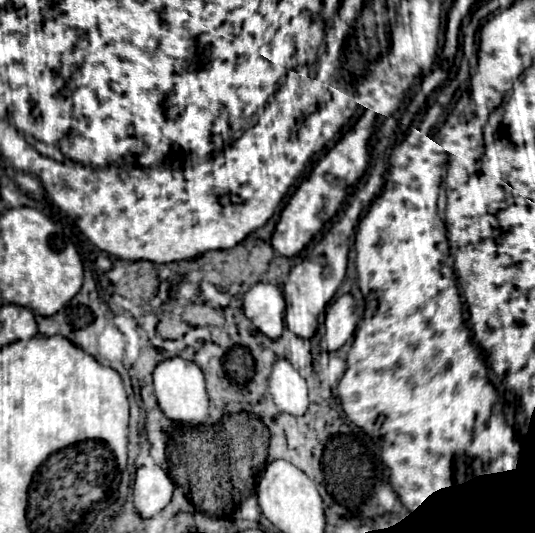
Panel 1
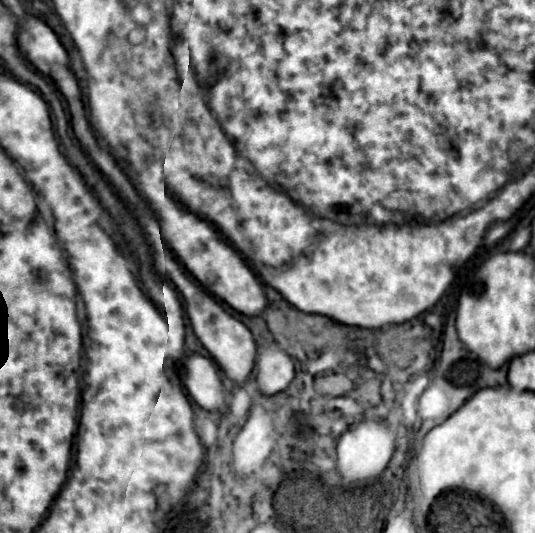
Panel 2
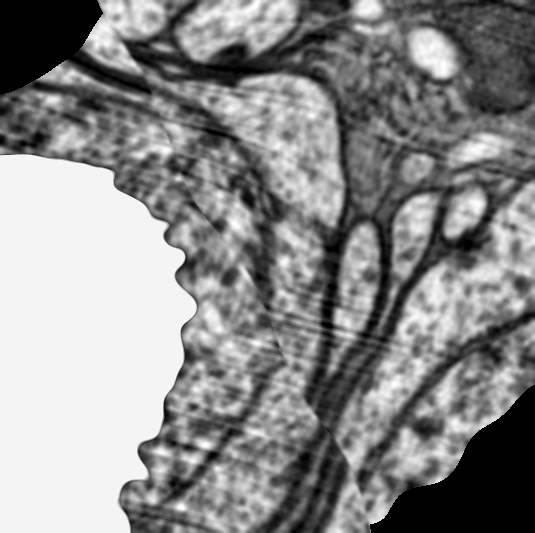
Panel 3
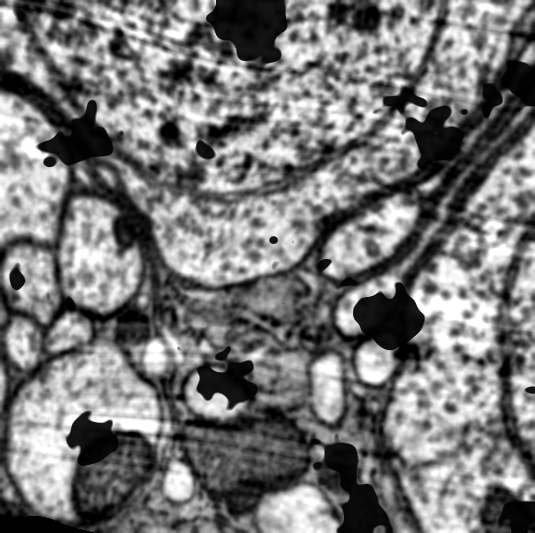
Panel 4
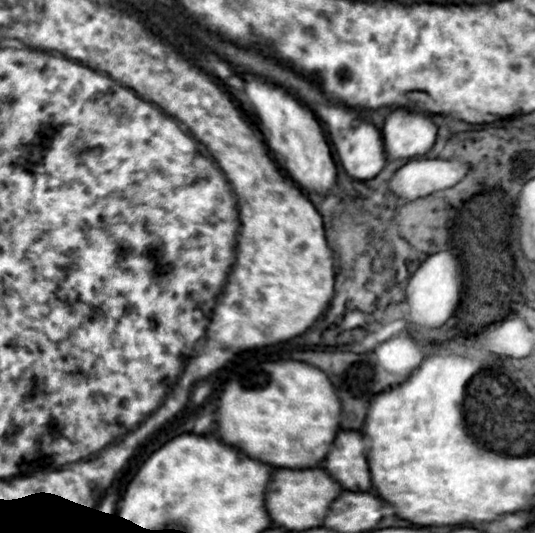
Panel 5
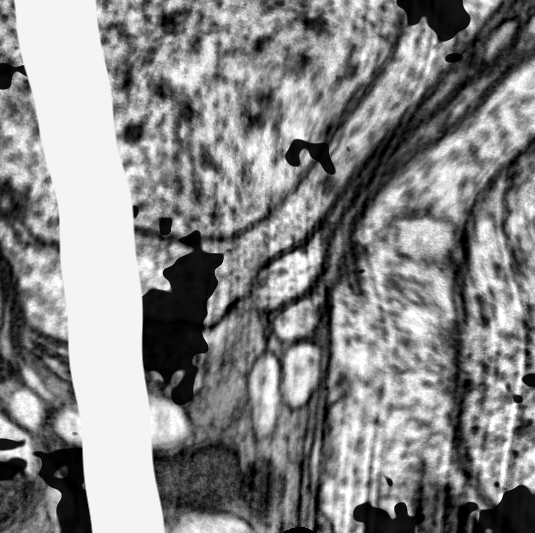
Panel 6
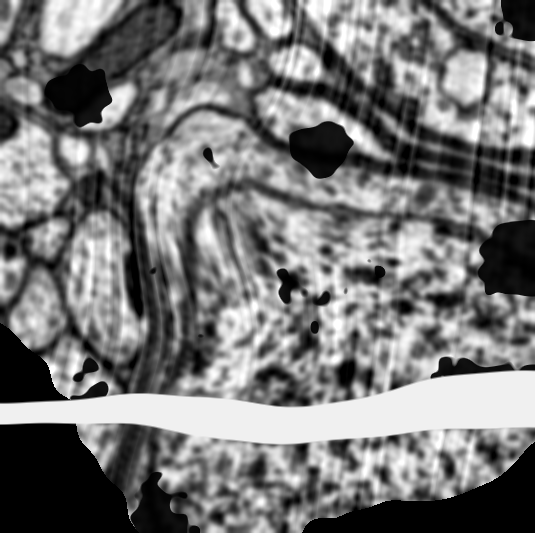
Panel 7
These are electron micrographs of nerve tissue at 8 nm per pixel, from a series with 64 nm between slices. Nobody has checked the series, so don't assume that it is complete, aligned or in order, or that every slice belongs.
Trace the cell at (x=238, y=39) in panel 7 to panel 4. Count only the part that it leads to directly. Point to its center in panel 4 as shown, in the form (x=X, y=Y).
(x=326, y=387)

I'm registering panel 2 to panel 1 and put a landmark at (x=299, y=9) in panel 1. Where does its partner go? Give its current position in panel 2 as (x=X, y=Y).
(x=237, y=63)

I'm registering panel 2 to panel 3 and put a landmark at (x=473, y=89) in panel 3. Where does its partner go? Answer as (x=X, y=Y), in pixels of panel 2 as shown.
(x=315, y=464)

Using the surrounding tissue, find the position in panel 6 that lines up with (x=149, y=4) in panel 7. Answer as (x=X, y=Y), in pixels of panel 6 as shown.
(x=231, y=489)

